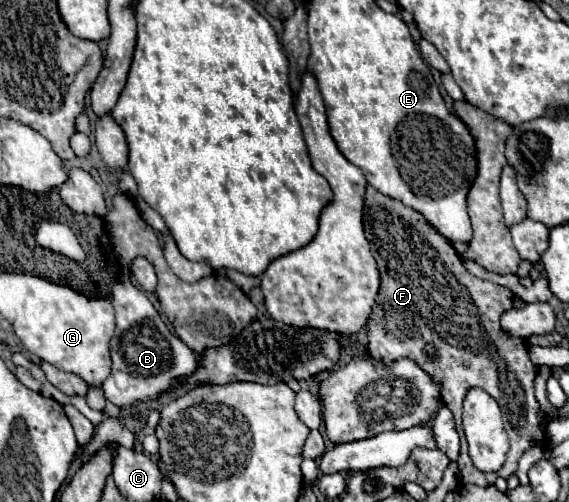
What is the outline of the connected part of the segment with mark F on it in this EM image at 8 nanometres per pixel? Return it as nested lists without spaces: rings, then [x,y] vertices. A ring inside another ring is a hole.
[[[370,184],[366,186],[366,206],[364,206],[364,234],[370,242],[372,256],[378,264],[380,270],[380,292],[376,298],[376,306],[372,310],[372,316],[368,320],[368,350],[370,356],[382,362],[394,362],[398,358],[412,358],[416,360],[436,382],[442,384],[442,400],[454,414],[456,430],[460,434],[460,456],[458,456],[458,466],[460,466],[460,478],[464,484],[478,484],[478,486],[488,486],[494,484],[498,476],[508,478],[510,474],[516,472],[520,456],[536,444],[544,444],[544,428],[548,422],[548,416],[540,410],[536,396],[534,396],[534,378],[538,366],[532,364],[528,356],[526,342],[520,340],[518,336],[510,336],[508,332],[502,330],[500,318],[506,310],[512,308],[512,290],[492,284],[488,280],[476,278],[472,272],[464,268],[460,262],[460,256],[456,254],[452,242],[446,240],[432,224],[420,216],[414,208],[404,206],[398,200],[392,200],[380,192],[376,192]],[[426,346],[436,346],[434,354],[426,352]],[[464,386],[480,386],[484,388],[502,408],[502,418],[508,440],[510,440],[510,450],[506,456],[504,466],[498,472],[480,472],[468,452],[466,452],[466,440],[462,432],[462,396],[464,396]]]

